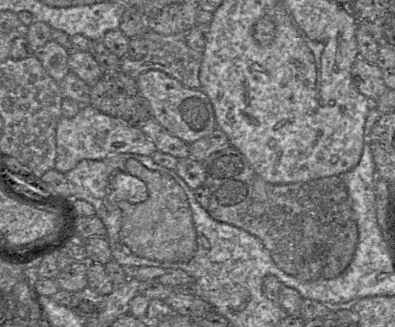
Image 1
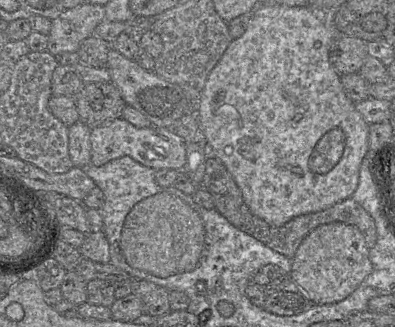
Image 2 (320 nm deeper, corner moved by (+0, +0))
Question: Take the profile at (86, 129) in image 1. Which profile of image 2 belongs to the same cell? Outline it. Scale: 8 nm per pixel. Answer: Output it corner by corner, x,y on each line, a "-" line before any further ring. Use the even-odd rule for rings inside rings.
122,117
108,124
91,130
91,161
92,166
102,166
111,160
129,156
153,170
163,168
183,171
187,160
187,143
183,138
169,131
168,128
150,126
137,128

